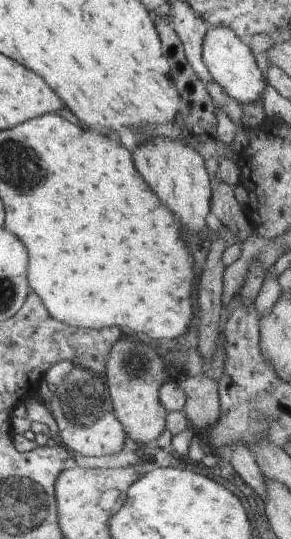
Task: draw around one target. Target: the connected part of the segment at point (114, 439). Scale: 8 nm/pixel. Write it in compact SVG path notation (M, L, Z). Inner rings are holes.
M74 366L56 391L50 402L55 426L58 426L58 442L65 445L72 454L103 457L121 453L125 445L123 423L115 415L110 392L100 376L83 367Z

